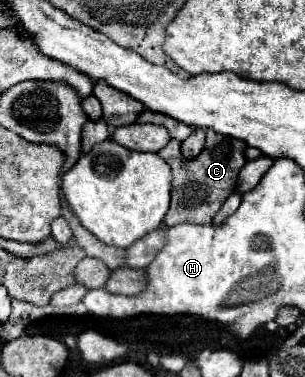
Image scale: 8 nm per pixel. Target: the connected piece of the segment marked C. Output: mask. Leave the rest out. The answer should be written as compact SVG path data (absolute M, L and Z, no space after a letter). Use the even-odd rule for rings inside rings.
M207 131L207 145L195 159L183 159L181 155L181 143L171 139L159 155L171 165L173 181L171 181L171 207L165 215L165 225L173 227L177 223L197 223L197 225L209 225L225 199L235 193L237 179L241 167L247 163L245 157L247 143L241 143L239 139L217 135L215 131Z

